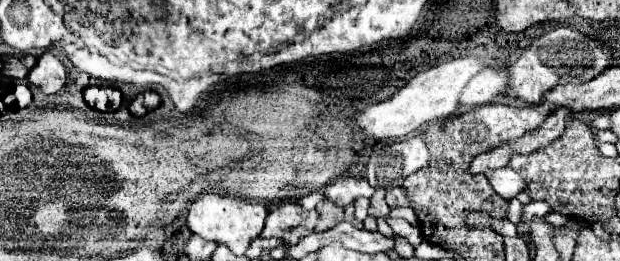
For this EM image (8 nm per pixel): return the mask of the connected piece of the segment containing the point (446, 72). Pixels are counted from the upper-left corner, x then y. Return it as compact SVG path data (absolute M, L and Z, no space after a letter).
M463 57L463 59L455 59L443 65L431 67L415 75L389 101L369 105L363 113L357 115L357 125L373 139L393 139L393 137L403 137L425 123L453 117L459 111L459 97L463 93L463 87L485 67L487 67L487 61L479 57Z

